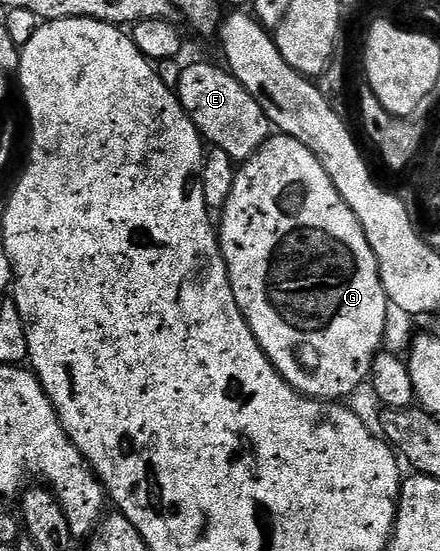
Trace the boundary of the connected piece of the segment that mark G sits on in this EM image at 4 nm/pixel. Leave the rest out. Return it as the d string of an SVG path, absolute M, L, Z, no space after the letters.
M284 135L270 136L269 140L263 142L257 152L251 154L236 170L230 197L224 208L220 210L219 216L221 216L221 225L219 221L221 254L229 272L229 282L233 288L235 303L244 315L245 322L251 327L259 347L268 355L269 362L275 366L281 378L292 389L298 389L307 397L316 397L322 401L349 399L345 397L351 396L361 384L365 385L370 380L373 361L383 349L381 340L384 339L385 328L389 325L391 306L389 296L385 293L381 282L375 251L371 251L371 243L367 243L367 235L363 231L355 211L351 211L351 207L347 207L347 203L339 195L335 183L331 183L327 171L323 171L317 156L303 143L299 143L299 139Z

